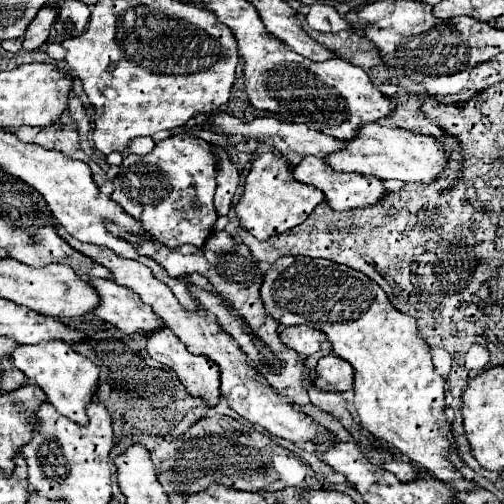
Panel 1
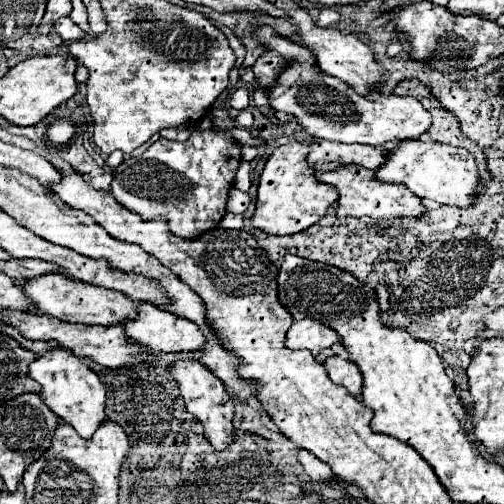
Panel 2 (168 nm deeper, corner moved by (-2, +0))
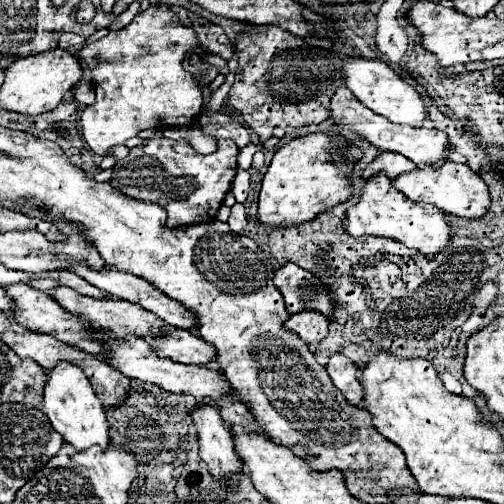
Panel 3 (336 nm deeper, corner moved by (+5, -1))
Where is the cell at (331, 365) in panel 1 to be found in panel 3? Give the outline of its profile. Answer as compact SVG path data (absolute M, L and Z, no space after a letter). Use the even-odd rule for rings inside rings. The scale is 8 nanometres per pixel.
M334 353L330 357L330 363L326 365L326 369L328 369L328 375L330 375L332 383L342 391L346 401L350 405L358 405L364 397L364 389L362 389L360 381L356 379L358 367L346 355Z

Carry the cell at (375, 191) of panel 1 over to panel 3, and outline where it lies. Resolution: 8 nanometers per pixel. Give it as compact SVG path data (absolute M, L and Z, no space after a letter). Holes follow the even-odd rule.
M386 175L368 179L358 205L348 209L346 231L352 237L372 235L372 237L394 239L398 243L404 243L410 249L416 249L426 259L432 259L434 255L442 253L450 241L450 225L446 221L446 213L440 211L438 207L410 201L406 195L394 189L392 181Z

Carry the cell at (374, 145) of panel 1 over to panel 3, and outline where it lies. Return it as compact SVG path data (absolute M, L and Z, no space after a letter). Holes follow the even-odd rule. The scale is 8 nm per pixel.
M452 161L444 163L440 171L436 171L434 167L418 167L408 175L400 175L400 179L396 179L396 189L402 191L412 201L430 203L442 209L444 213L466 217L466 219L478 219L486 215L490 209L490 195L484 179L478 173L474 173L468 165L460 165Z

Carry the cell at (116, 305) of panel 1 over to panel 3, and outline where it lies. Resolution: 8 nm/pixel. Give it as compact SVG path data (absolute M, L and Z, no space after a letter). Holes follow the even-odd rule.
M168 329L168 333L164 339L148 339L160 355L184 365L206 365L216 357L216 349L196 333L184 329Z

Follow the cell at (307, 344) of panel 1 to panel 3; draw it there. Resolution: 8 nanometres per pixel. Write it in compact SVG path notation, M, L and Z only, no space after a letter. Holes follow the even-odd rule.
M300 311L296 315L290 315L290 319L284 323L284 329L290 329L298 333L306 343L322 341L328 335L330 319L318 311Z

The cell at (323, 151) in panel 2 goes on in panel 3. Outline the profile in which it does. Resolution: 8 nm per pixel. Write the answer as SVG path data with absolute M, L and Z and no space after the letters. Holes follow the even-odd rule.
M380 153L370 165L368 165L368 173L374 171L374 175L388 175L390 179L396 179L398 175L402 173L408 173L408 171L414 171L416 165L400 155L400 153Z

